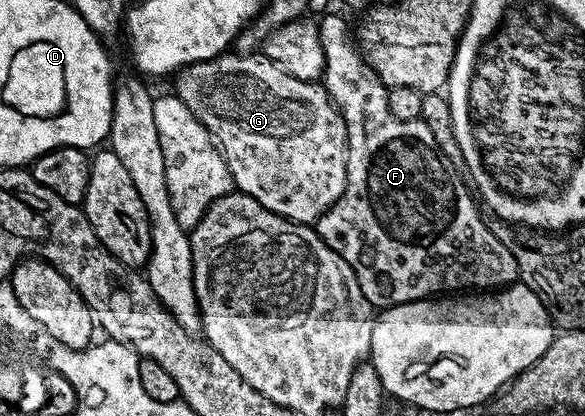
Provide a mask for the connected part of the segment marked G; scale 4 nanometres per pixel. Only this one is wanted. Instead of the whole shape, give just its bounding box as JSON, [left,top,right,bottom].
[175,54,347,225]

